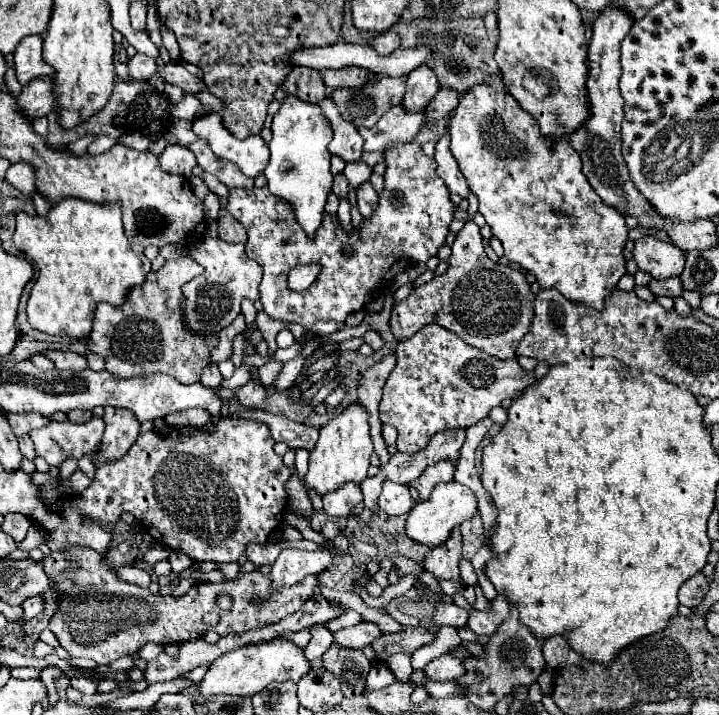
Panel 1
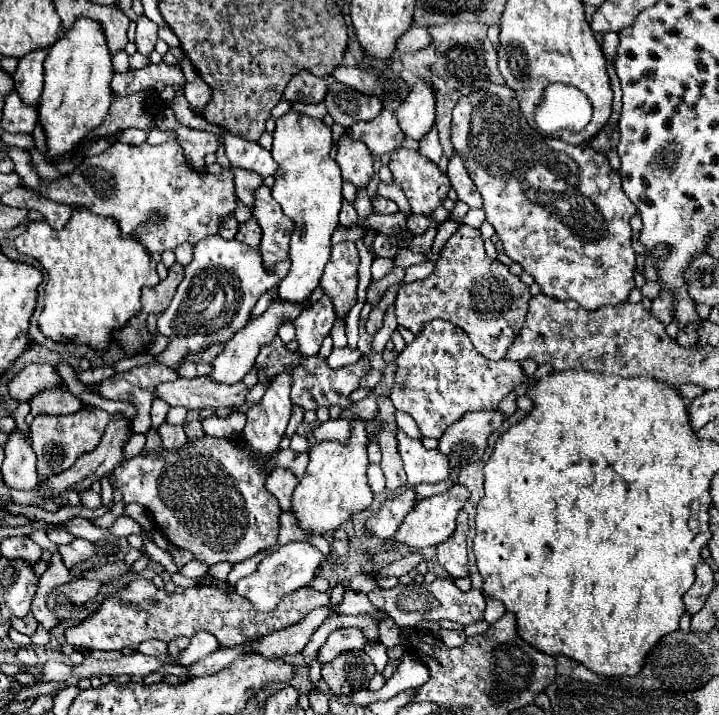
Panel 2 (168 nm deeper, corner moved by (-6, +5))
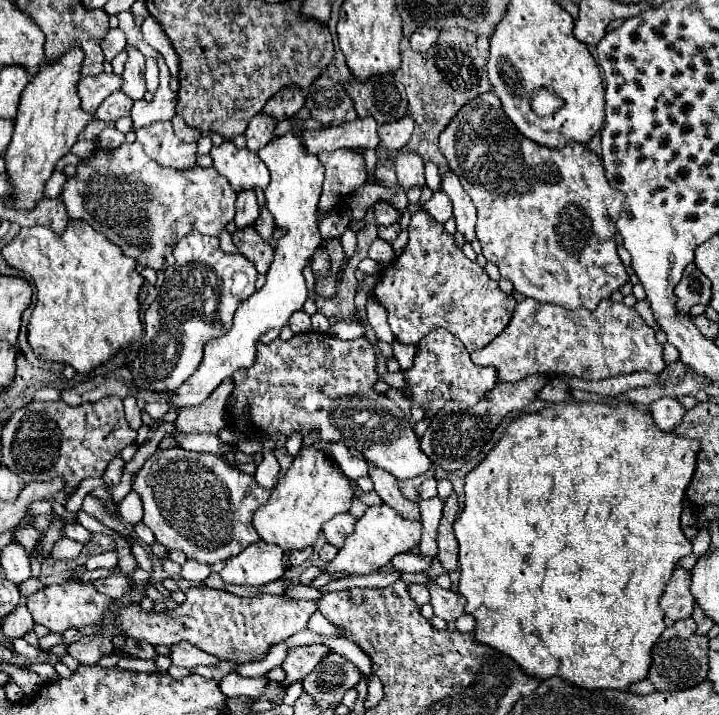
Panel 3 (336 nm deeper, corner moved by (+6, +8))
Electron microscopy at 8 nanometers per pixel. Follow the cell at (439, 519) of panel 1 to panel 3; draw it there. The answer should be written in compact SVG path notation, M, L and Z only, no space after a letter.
M386 504L370 506L358 518L354 532L344 542L344 546L338 550L336 558L332 562L328 562L328 566L324 568L324 572L328 572L328 574L342 572L342 574L350 574L350 576L352 574L374 574L382 566L386 566L396 554L414 550L418 546L418 542L420 542L420 530L422 530L420 522L404 522Z

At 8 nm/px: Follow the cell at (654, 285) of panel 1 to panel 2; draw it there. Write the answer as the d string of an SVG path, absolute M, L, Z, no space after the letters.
M662 289L660 293L658 293L658 297L652 301L652 315L654 317L658 317L662 323L670 323L672 321L672 311L674 311L674 303L676 303L676 299L672 297L672 293L668 291L668 289Z

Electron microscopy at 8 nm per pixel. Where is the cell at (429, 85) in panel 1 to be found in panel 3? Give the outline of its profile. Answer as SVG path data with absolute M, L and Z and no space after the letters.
M412 116L400 118L400 122L390 122L380 126L378 134L380 134L380 144L388 152L398 152L412 134Z

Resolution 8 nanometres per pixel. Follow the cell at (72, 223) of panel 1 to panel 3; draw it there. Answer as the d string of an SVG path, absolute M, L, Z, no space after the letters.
M68 222L60 238L46 228L22 228L18 236L2 248L2 256L8 266L30 276L36 286L36 308L28 322L28 344L38 358L62 362L80 374L88 374L142 338L138 294L144 278L136 272L136 262L108 242L104 234L92 230L88 222Z

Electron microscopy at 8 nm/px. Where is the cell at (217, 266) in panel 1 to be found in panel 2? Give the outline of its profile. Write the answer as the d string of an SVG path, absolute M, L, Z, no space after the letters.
M212 235L198 241L194 245L194 259L186 265L186 275L178 285L170 307L158 317L158 331L170 337L168 349L156 357L158 363L176 369L186 353L196 353L214 343L228 341L232 333L248 323L248 315L258 297L276 287L288 271L290 265L286 259L276 265L276 279L270 279L270 273L262 267L260 253L236 239L226 241L220 235Z

